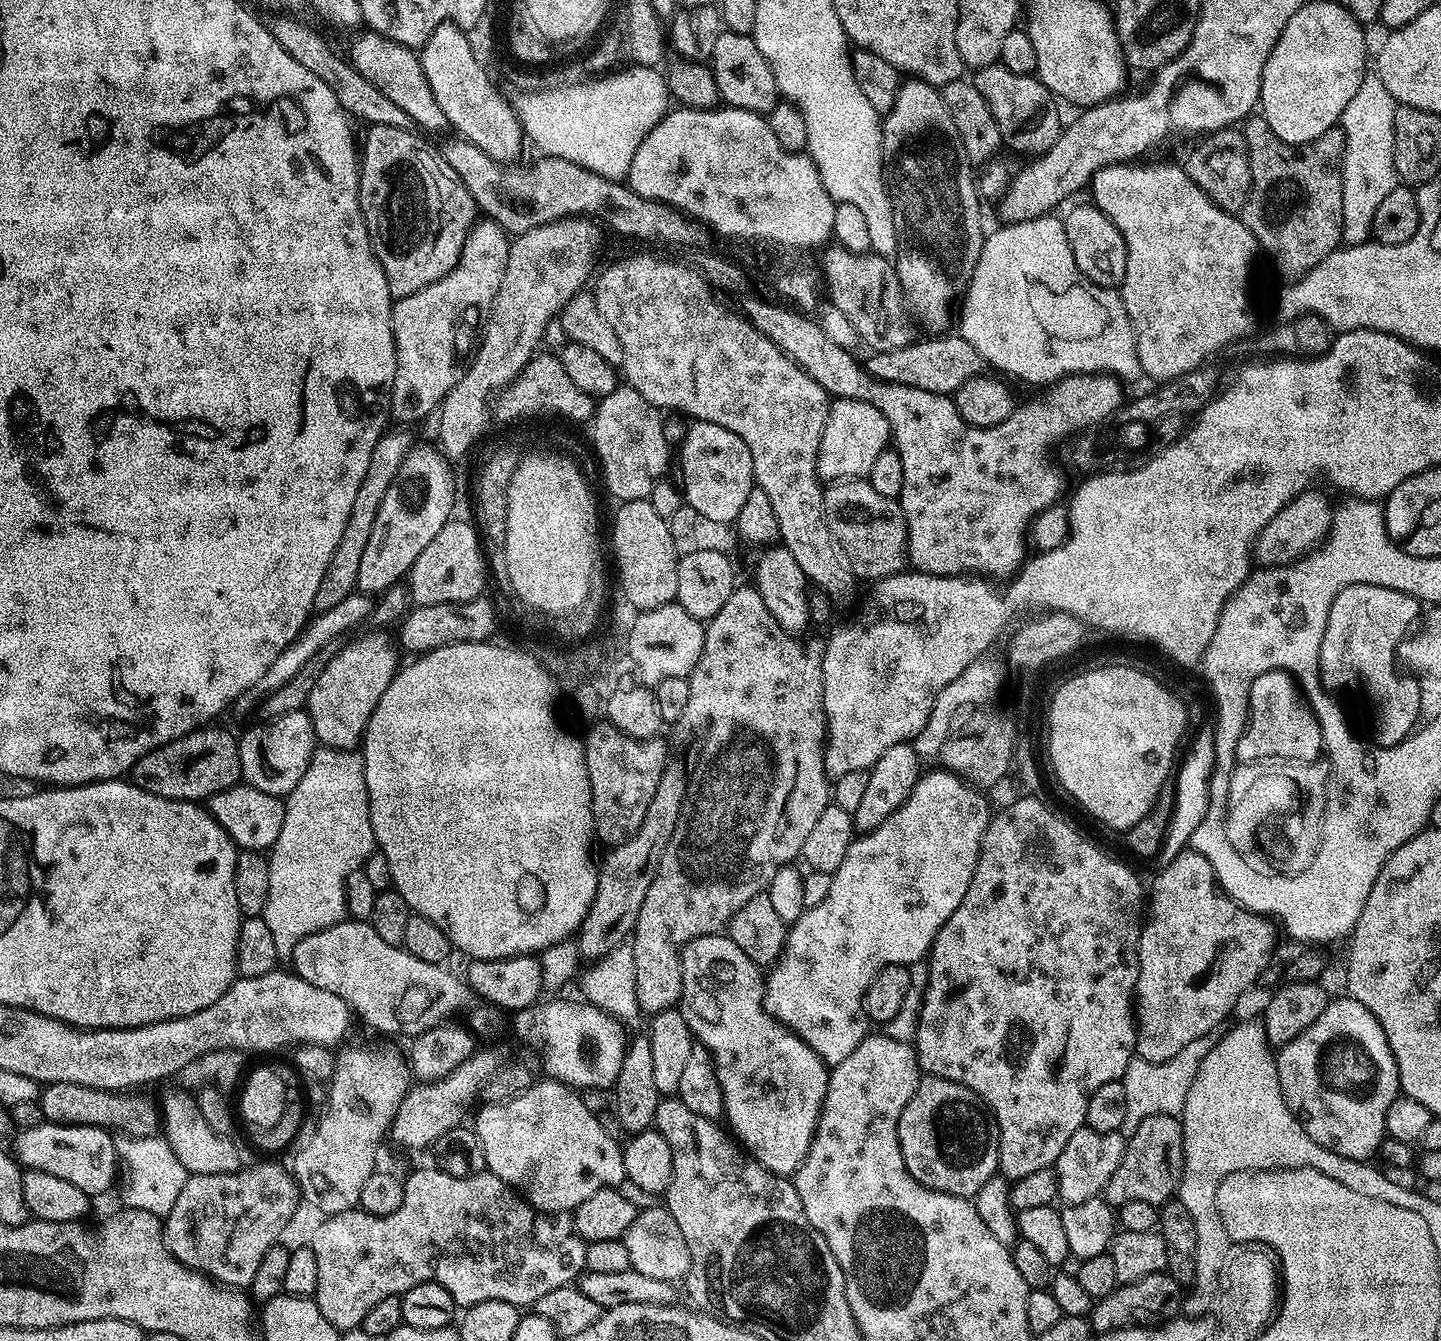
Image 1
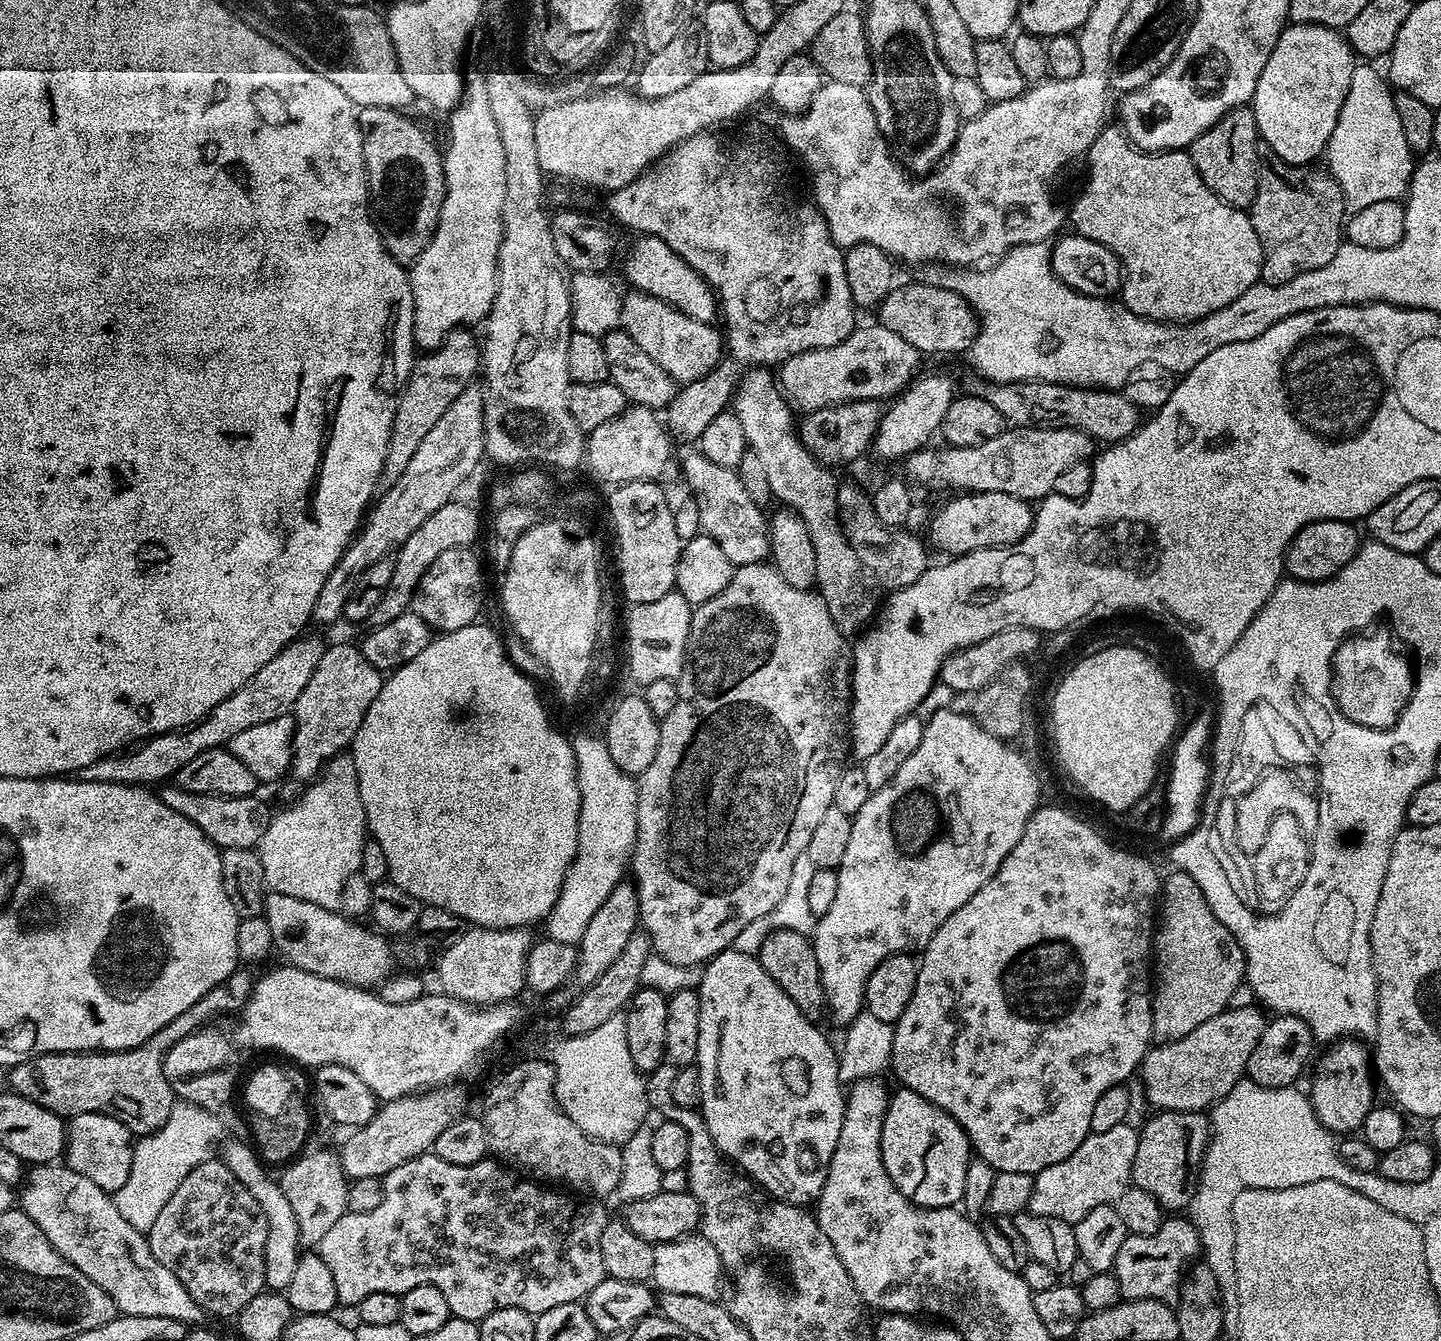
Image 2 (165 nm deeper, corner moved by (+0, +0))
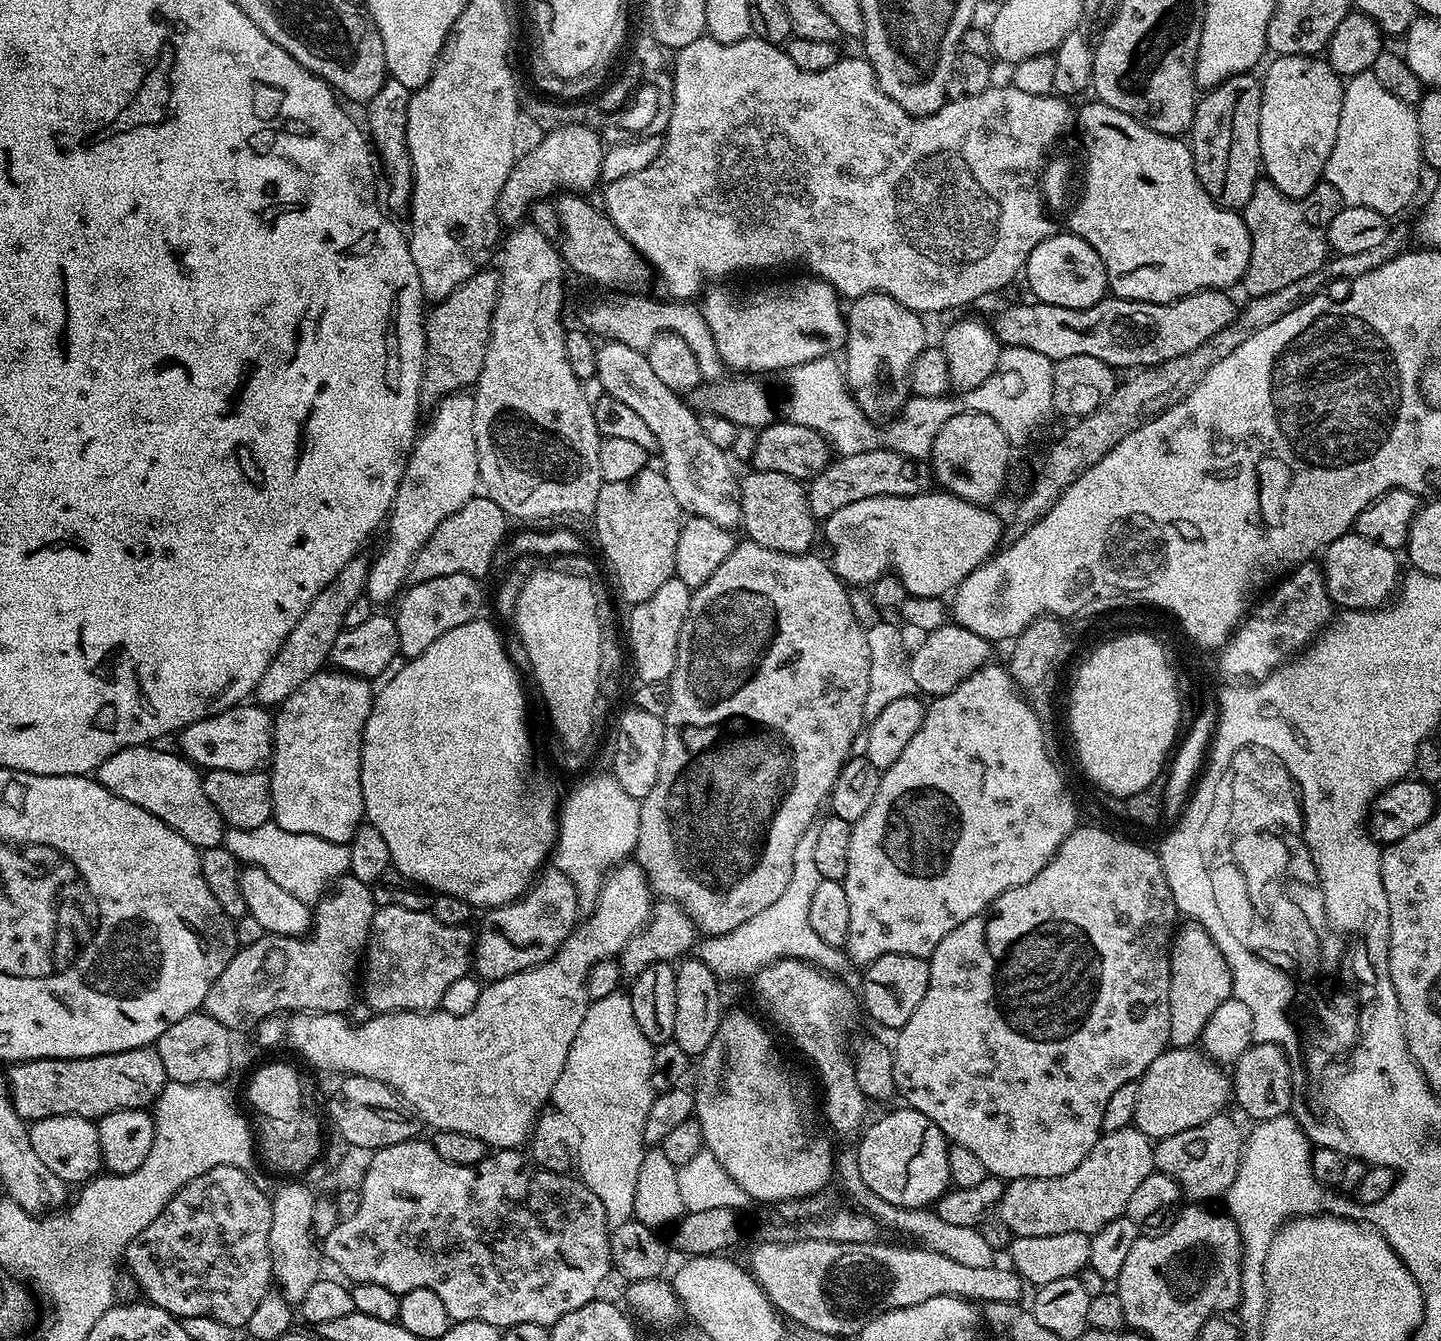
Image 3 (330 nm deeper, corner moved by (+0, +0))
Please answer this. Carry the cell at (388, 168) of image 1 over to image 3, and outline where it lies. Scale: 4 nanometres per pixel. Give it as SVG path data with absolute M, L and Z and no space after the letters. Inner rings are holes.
M387 79L382 86L382 90L378 90L378 94L374 94L374 98L370 98L366 102L368 108L368 124L366 123L366 132L370 137L371 143L374 145L375 151L378 153L378 160L384 163L384 172L382 168L382 180L388 183L388 204L386 200L386 208L389 213L396 212L407 213L412 202L412 159L410 158L410 150L406 142L406 122L408 121L408 103L412 97L412 92L406 86L402 86L402 82L394 79Z

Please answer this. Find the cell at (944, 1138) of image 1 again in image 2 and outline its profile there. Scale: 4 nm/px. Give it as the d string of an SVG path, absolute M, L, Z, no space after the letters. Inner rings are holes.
M903 1086L897 1087L888 1097L888 1109L884 1115L882 1122L882 1134L880 1135L880 1149L882 1150L882 1166L886 1166L886 1174L890 1174L890 1182L894 1182L896 1189L904 1195L904 1197L912 1204L917 1204L919 1208L951 1208L959 1205L964 1198L964 1187L966 1186L966 1170L968 1164L974 1159L972 1144L968 1140L968 1136L962 1130L962 1126L958 1126L958 1122L949 1112L943 1112L938 1106L934 1106L930 1102L926 1102L926 1098L922 1098L918 1094L914 1094L914 1090Z

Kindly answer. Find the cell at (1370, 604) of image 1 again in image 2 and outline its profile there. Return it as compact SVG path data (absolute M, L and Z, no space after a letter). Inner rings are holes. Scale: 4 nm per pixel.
M1368 630L1363 634L1353 634L1336 647L1336 653L1332 658L1332 697L1338 706L1338 710L1350 722L1354 722L1358 726L1366 726L1367 728L1392 728L1396 725L1397 718L1400 716L1400 713L1404 711L1404 707L1408 705L1408 701L1412 698L1414 691L1414 668L1409 661L1408 665L1407 662L1392 649L1392 640L1386 633L1376 631L1377 630Z

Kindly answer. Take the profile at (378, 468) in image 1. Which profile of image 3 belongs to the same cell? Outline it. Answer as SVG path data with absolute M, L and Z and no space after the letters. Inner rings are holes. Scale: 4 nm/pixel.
M481 270L458 290L454 290L436 308L427 313L424 322L424 373L420 383L420 407L428 410L440 403L445 396L475 385L486 362L488 339L492 333L492 315L500 297L499 271Z

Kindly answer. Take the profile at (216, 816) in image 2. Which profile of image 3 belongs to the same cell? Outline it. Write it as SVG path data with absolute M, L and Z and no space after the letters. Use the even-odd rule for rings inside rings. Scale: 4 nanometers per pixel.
M139 744L110 754L96 768L94 779L106 786L110 794L118 794L118 798L126 798L126 802L134 802L134 806L142 806L142 810L166 822L166 826L182 834L198 850L221 847L226 825L218 810L214 810L214 802L202 790L201 769L175 751L163 752L156 747L160 746Z

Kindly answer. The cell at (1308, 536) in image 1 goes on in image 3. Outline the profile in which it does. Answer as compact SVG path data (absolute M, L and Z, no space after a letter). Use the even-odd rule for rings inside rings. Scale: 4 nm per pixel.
M1355 534L1339 536L1323 549L1323 556L1322 571L1328 597L1333 605L1344 610L1385 607L1393 599L1402 579L1400 564L1396 561L1397 553L1378 542L1370 542L1370 538Z

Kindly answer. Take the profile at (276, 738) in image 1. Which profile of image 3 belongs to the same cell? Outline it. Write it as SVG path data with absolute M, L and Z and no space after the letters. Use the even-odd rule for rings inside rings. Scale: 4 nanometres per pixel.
M241 702L235 708L214 714L186 726L179 733L179 751L185 760L204 770L258 772L272 762L272 725L274 716L267 707L255 702Z

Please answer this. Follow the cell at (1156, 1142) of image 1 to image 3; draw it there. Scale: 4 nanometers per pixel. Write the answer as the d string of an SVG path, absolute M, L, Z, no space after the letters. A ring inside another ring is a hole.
M1221 1114L1202 1122L1202 1126L1190 1126L1190 1130L1182 1130L1182 1134L1170 1134L1170 1138L1155 1141L1152 1163L1155 1171L1178 1182L1181 1193L1189 1201L1212 1202L1215 1196L1216 1199L1223 1197L1232 1185L1234 1174L1238 1174L1244 1142L1239 1126L1228 1114Z

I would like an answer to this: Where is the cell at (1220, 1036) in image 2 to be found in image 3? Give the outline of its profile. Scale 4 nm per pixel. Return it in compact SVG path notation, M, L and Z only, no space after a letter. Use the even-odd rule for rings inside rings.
M1193 1046L1190 1048L1165 1048L1162 1054L1158 1054L1158 1058L1154 1058L1154 1062L1150 1062L1150 1066L1145 1070L1138 1081L1138 1102L1134 1105L1134 1126L1142 1134L1146 1134L1148 1139L1155 1142L1162 1138L1170 1138L1170 1134L1182 1134L1182 1130L1190 1130L1190 1126L1202 1126L1202 1122L1206 1122L1210 1118L1221 1115L1225 1111L1224 1103L1229 1103L1232 1096L1232 1081L1229 1073L1211 1056L1205 1054L1199 1047Z

